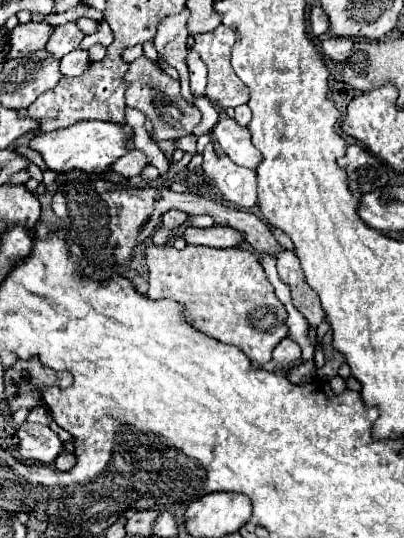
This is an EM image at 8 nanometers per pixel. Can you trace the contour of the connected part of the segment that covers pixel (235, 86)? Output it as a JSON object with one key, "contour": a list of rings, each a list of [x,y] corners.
{"contour":[[[220,24],[212,32],[196,34],[194,50],[208,66],[206,94],[208,98],[218,100],[222,108],[236,108],[248,102],[246,84],[234,74],[230,64],[234,42],[236,32],[224,24]]]}

